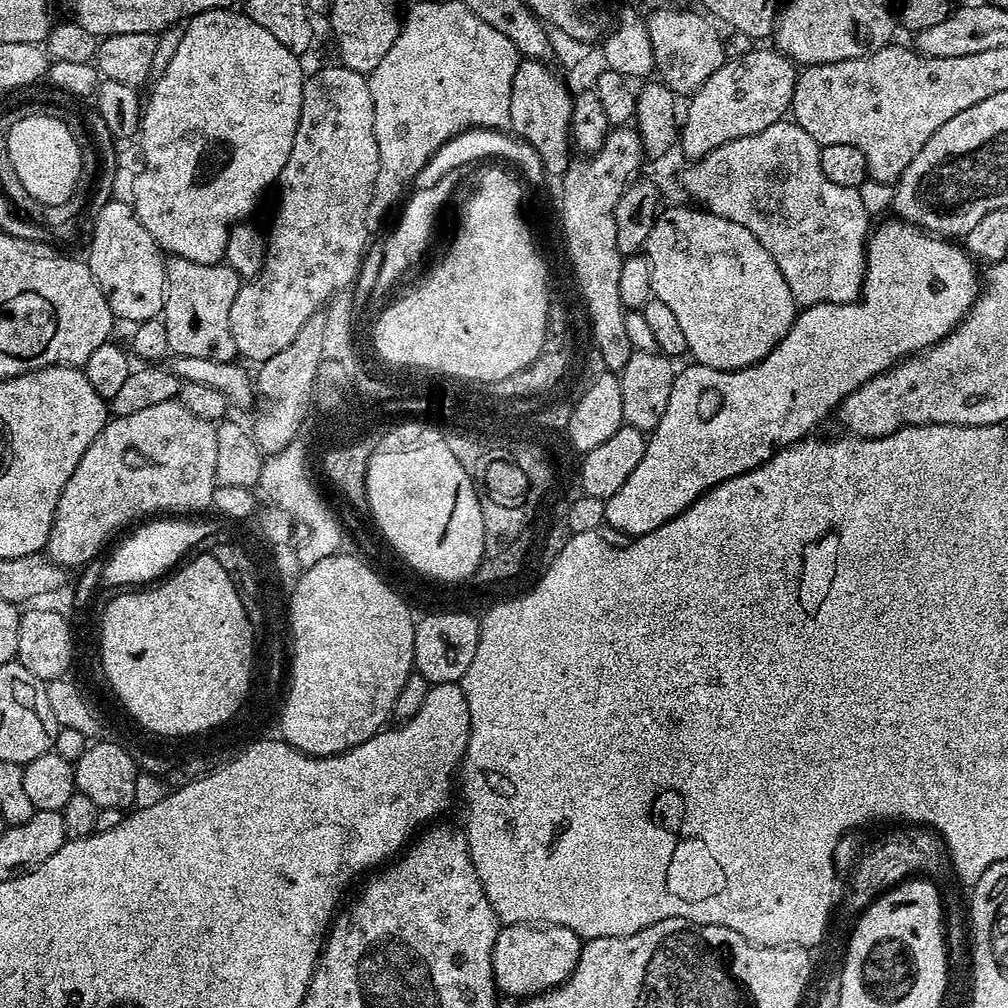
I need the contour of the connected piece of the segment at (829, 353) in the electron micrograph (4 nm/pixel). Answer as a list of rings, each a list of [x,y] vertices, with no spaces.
[[[891,218],[880,229],[873,231],[868,237],[868,247],[866,249],[866,263],[864,265],[864,288],[860,291],[860,299],[853,304],[813,304],[805,307],[797,315],[796,321],[790,326],[790,330],[772,349],[770,354],[766,354],[764,360],[752,364],[748,368],[739,368],[733,372],[726,370],[714,370],[705,364],[689,363],[689,368],[680,368],[676,373],[674,382],[670,386],[670,402],[666,402],[666,414],[662,414],[662,422],[654,429],[654,434],[648,436],[646,454],[642,462],[638,462],[638,467],[634,469],[634,474],[622,482],[622,490],[614,494],[604,505],[604,524],[612,527],[616,532],[625,532],[628,538],[645,536],[658,526],[662,526],[668,520],[674,519],[678,514],[682,514],[694,503],[703,492],[709,492],[722,482],[734,478],[743,472],[749,472],[760,465],[765,464],[771,456],[775,456],[782,448],[791,448],[794,444],[799,444],[805,439],[824,419],[828,412],[835,413],[840,407],[840,403],[854,390],[858,390],[870,378],[882,374],[887,368],[893,368],[901,360],[907,360],[909,356],[923,352],[931,344],[936,344],[942,338],[954,331],[957,324],[964,319],[964,315],[972,308],[978,295],[978,276],[976,280],[976,268],[971,256],[964,251],[959,243],[948,238],[941,238],[931,234],[925,234],[921,229],[915,228],[913,224],[906,224],[899,218]]]

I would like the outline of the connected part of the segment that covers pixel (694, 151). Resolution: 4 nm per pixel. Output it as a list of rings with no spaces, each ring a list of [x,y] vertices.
[[[764,46],[753,47],[751,52],[744,54],[742,57],[734,57],[732,59],[725,59],[722,66],[718,66],[718,70],[714,70],[714,74],[710,74],[710,78],[706,78],[704,83],[698,91],[692,93],[688,104],[688,121],[683,121],[682,127],[678,132],[678,148],[688,155],[688,158],[699,158],[710,154],[712,150],[718,146],[722,146],[726,142],[731,140],[737,140],[738,138],[746,138],[750,134],[758,134],[758,130],[766,130],[766,126],[774,126],[774,122],[785,119],[789,115],[792,106],[792,95],[794,94],[794,86],[796,85],[796,77],[798,75],[798,68],[793,61],[789,60],[783,52],[777,50],[775,47],[769,46],[769,48],[760,48]]]

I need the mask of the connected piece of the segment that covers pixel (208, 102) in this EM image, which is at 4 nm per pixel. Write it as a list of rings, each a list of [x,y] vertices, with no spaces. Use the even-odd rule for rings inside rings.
[[[223,8],[210,10],[206,14],[198,14],[193,20],[183,25],[181,41],[169,64],[155,77],[151,85],[152,93],[146,96],[146,103],[140,117],[138,141],[144,147],[144,169],[136,176],[132,184],[130,203],[136,209],[136,216],[146,226],[148,233],[156,239],[156,243],[168,256],[181,256],[190,262],[203,264],[219,264],[223,261],[228,230],[234,224],[249,219],[248,216],[260,204],[264,191],[275,185],[282,174],[282,166],[286,166],[286,158],[290,158],[290,146],[294,146],[294,130],[298,130],[298,114],[302,114],[302,90],[306,72],[300,69],[301,57],[295,56],[270,30],[258,26],[243,11]]]

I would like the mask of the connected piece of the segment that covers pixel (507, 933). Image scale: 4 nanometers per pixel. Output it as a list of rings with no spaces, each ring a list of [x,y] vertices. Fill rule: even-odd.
[[[507,925],[496,939],[492,965],[497,989],[515,998],[527,998],[568,980],[581,956],[583,939],[568,927]]]

